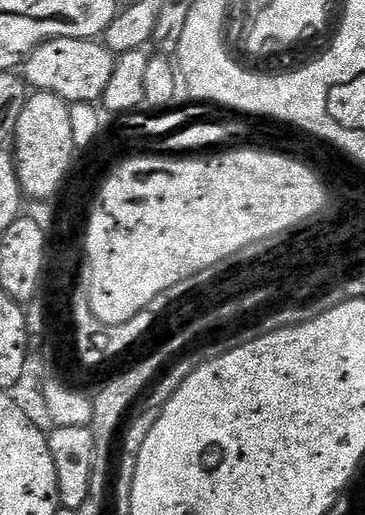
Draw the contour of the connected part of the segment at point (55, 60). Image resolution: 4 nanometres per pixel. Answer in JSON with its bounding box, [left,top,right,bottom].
[23,37,115,104]

